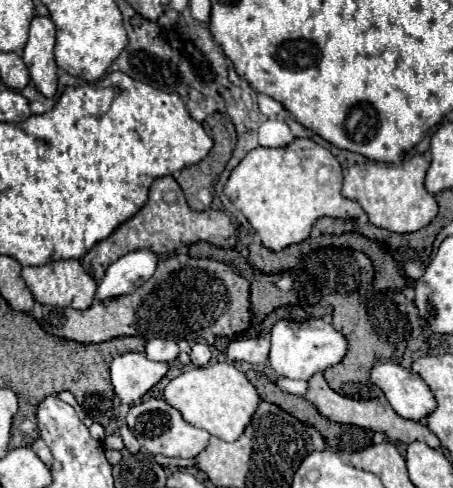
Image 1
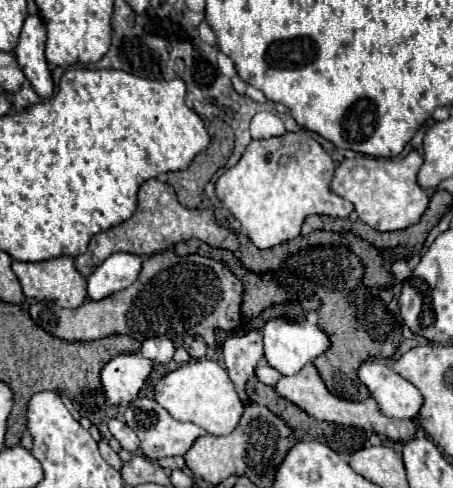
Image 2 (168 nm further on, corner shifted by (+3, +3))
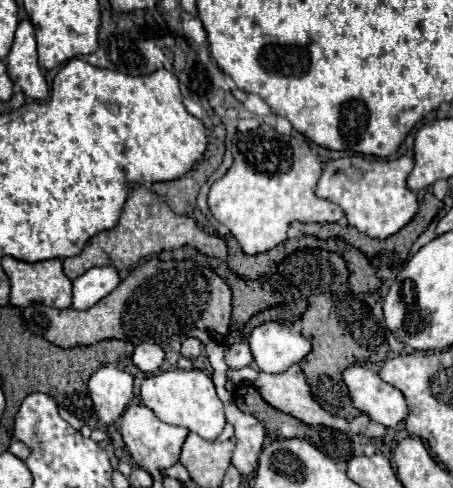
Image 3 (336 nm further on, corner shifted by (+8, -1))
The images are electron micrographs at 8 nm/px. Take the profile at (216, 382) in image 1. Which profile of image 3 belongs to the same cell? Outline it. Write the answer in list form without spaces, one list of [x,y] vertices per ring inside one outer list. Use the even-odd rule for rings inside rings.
[[[200,368],[192,370],[170,370],[162,372],[158,376],[150,376],[142,382],[142,402],[166,424],[184,426],[190,432],[196,432],[198,436],[206,440],[214,440],[222,434],[226,426],[224,416],[224,404],[216,394],[214,382],[210,376],[204,374]]]

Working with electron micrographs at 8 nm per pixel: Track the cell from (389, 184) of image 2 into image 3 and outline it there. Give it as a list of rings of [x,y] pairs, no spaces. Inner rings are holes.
[[[361,154],[338,158],[326,164],[316,196],[342,206],[348,224],[358,228],[370,238],[388,238],[404,228],[418,212],[416,194],[406,186],[408,174],[414,168],[414,160],[408,156],[400,158],[378,158]]]

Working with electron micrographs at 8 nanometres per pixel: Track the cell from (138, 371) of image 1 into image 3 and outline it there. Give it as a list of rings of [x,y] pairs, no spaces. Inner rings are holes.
[[[102,366],[88,380],[88,392],[100,420],[112,424],[122,416],[132,400],[134,376],[116,366]]]

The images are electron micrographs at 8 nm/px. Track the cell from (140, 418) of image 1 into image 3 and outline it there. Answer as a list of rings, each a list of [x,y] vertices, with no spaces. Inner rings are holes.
[[[136,404],[136,406],[126,408],[126,412],[120,418],[120,432],[122,432],[122,438],[124,438],[126,450],[130,452],[134,462],[144,470],[152,470],[152,468],[162,470],[162,468],[174,466],[180,458],[182,444],[188,436],[186,428],[172,426],[172,424],[158,420],[156,414],[150,408],[146,408],[144,404]]]

